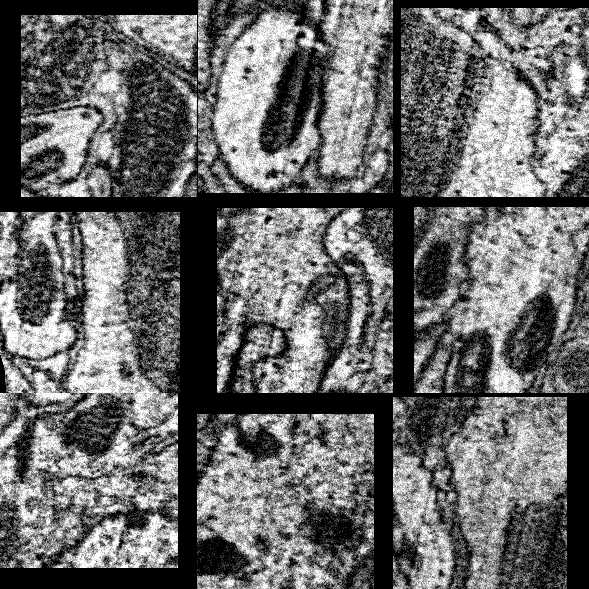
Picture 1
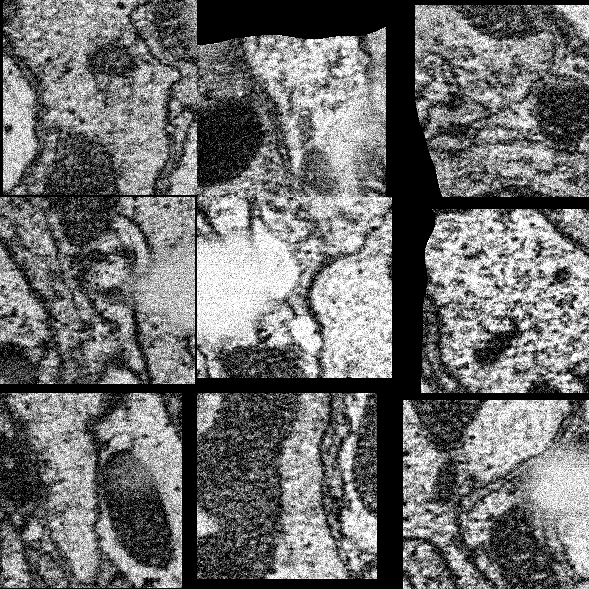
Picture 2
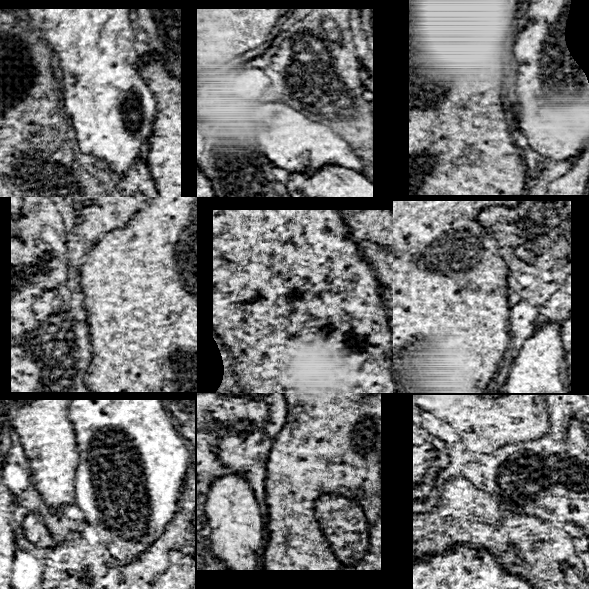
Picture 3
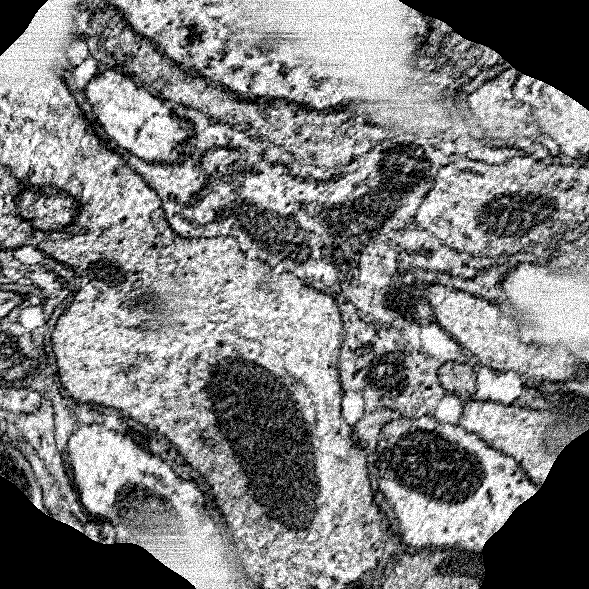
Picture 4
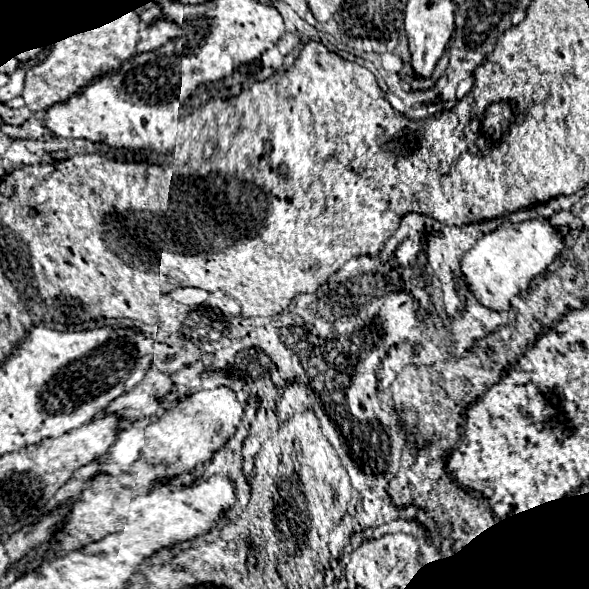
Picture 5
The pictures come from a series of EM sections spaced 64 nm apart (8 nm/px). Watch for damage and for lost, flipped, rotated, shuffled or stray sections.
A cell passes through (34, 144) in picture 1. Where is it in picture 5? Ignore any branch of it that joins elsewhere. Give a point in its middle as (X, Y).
(430, 22)

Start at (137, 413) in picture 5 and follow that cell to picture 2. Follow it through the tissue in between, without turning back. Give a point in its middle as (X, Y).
(54, 578)

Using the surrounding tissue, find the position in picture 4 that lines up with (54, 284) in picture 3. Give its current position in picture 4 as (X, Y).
(324, 263)

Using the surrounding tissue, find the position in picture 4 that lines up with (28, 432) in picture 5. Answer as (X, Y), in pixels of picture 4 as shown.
(503, 473)

